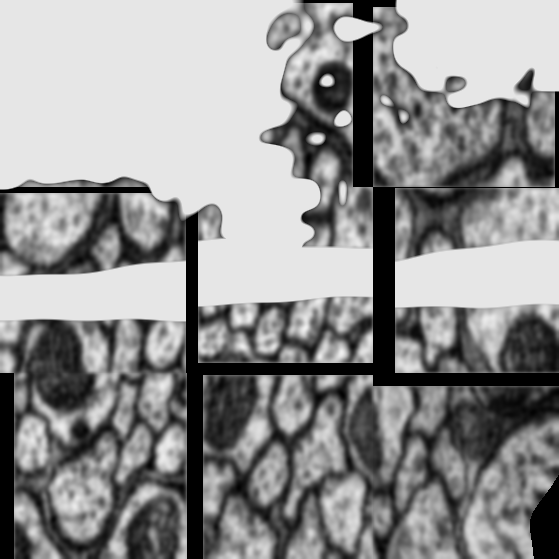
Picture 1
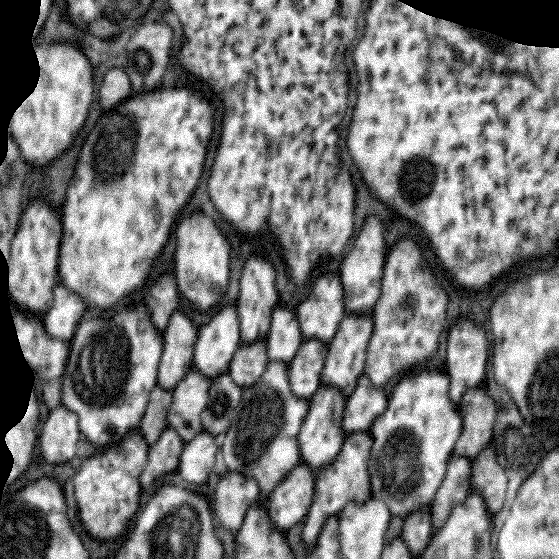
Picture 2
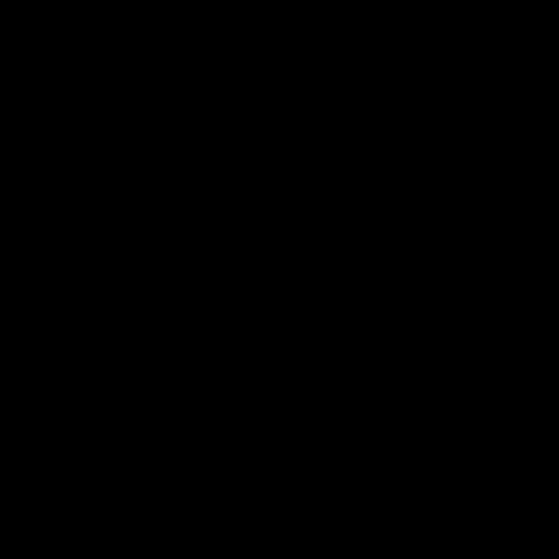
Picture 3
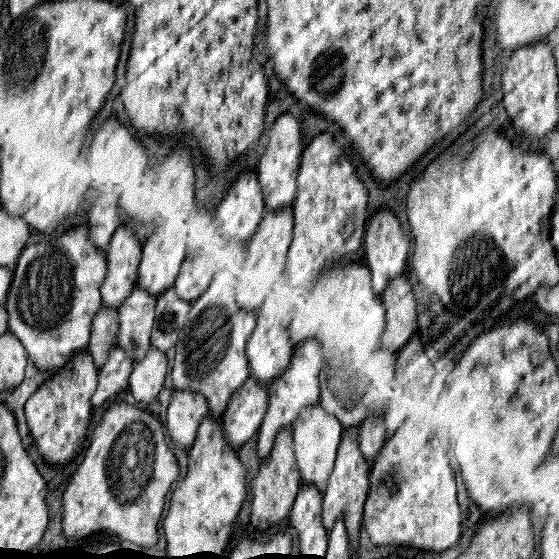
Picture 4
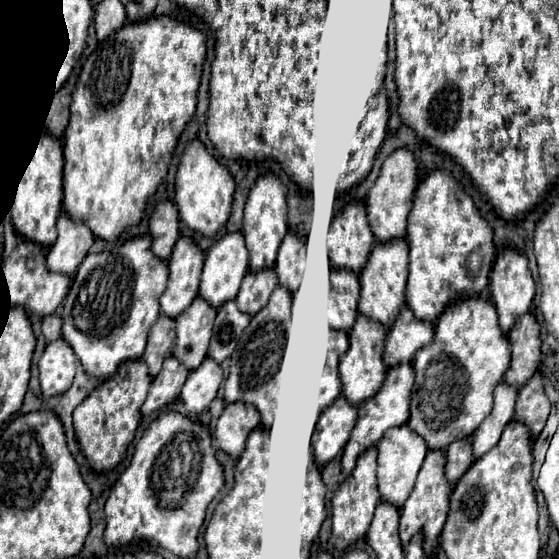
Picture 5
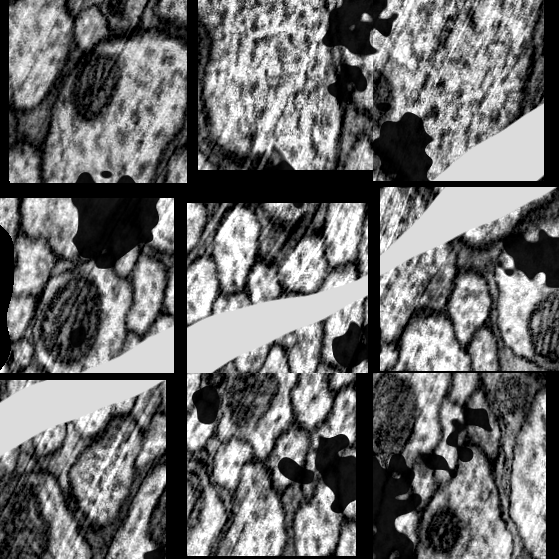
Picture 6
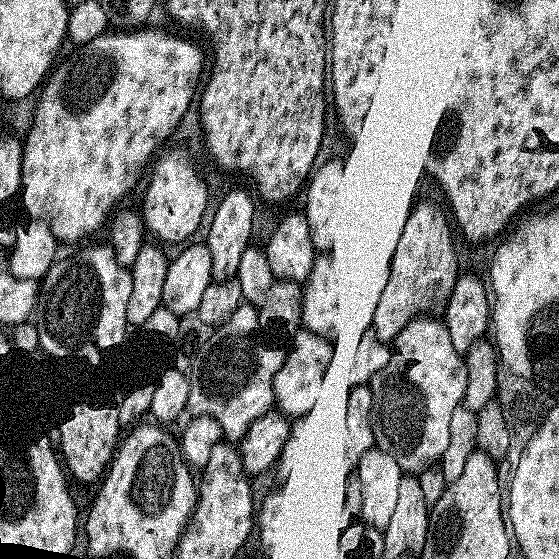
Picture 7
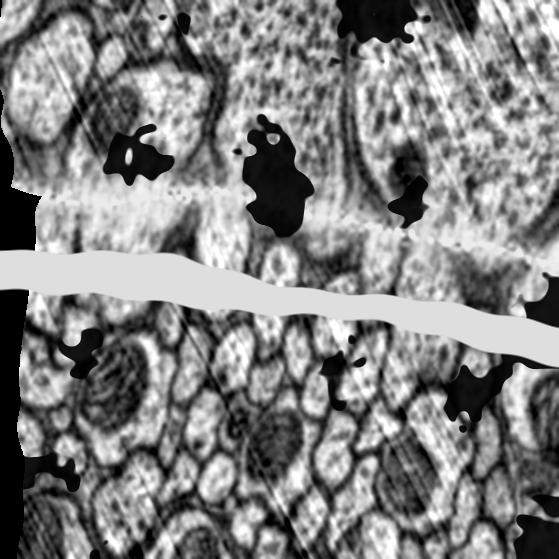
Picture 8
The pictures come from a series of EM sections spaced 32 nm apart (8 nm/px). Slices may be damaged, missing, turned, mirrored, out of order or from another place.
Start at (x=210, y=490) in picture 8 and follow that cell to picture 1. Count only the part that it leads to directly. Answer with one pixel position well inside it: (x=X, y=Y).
(x=171, y=451)

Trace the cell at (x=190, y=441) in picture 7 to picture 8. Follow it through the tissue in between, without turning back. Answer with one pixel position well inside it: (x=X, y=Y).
(x=249, y=515)

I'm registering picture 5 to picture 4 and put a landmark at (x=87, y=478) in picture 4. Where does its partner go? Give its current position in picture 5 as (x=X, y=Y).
(x=130, y=486)

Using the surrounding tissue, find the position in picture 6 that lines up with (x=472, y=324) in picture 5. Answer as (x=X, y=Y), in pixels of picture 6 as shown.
(x=432, y=342)

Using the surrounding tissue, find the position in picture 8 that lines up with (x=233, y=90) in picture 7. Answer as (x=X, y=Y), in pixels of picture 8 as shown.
(x=245, y=121)

